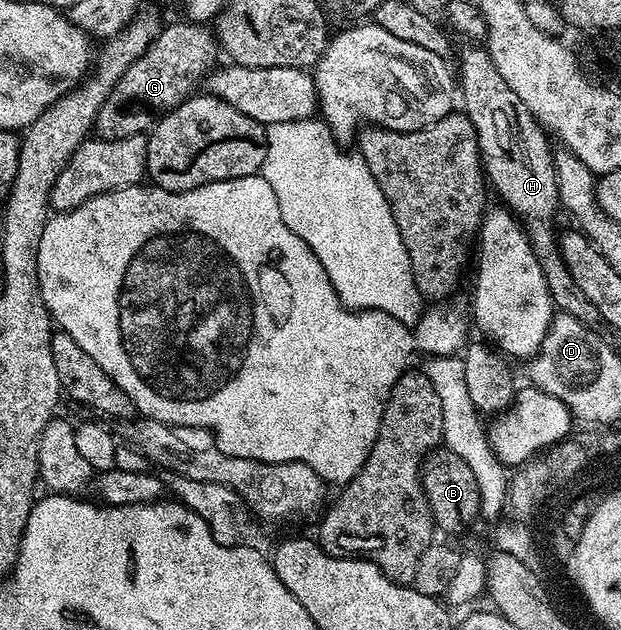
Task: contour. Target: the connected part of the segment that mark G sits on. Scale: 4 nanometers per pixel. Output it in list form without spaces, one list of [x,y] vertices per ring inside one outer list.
[[[186,19],[164,24],[155,42],[127,68],[113,91],[109,91],[105,103],[101,103],[101,111],[95,116],[94,136],[106,142],[146,134],[163,114],[186,101],[198,90],[195,89],[198,85],[200,88],[209,71],[216,68],[218,57],[220,45],[206,24]]]

